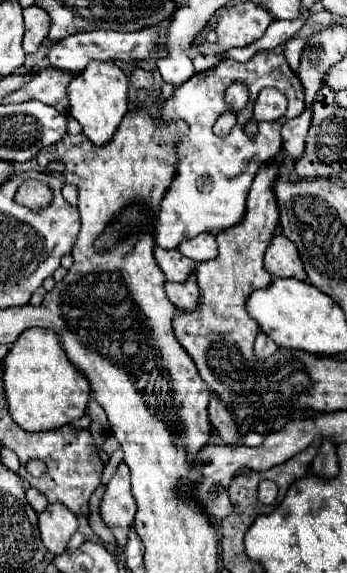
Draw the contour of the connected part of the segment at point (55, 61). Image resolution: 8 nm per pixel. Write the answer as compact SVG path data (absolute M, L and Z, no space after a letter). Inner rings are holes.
M152 27L136 31L136 33L86 31L86 33L76 33L76 35L70 35L70 37L64 37L60 41L52 43L46 59L50 61L50 67L54 67L54 69L68 71L68 73L80 73L92 59L98 59L98 61L120 59L120 61L130 61L130 63L148 59L150 53L154 51L156 41L158 41L158 37L156 37L156 31Z

